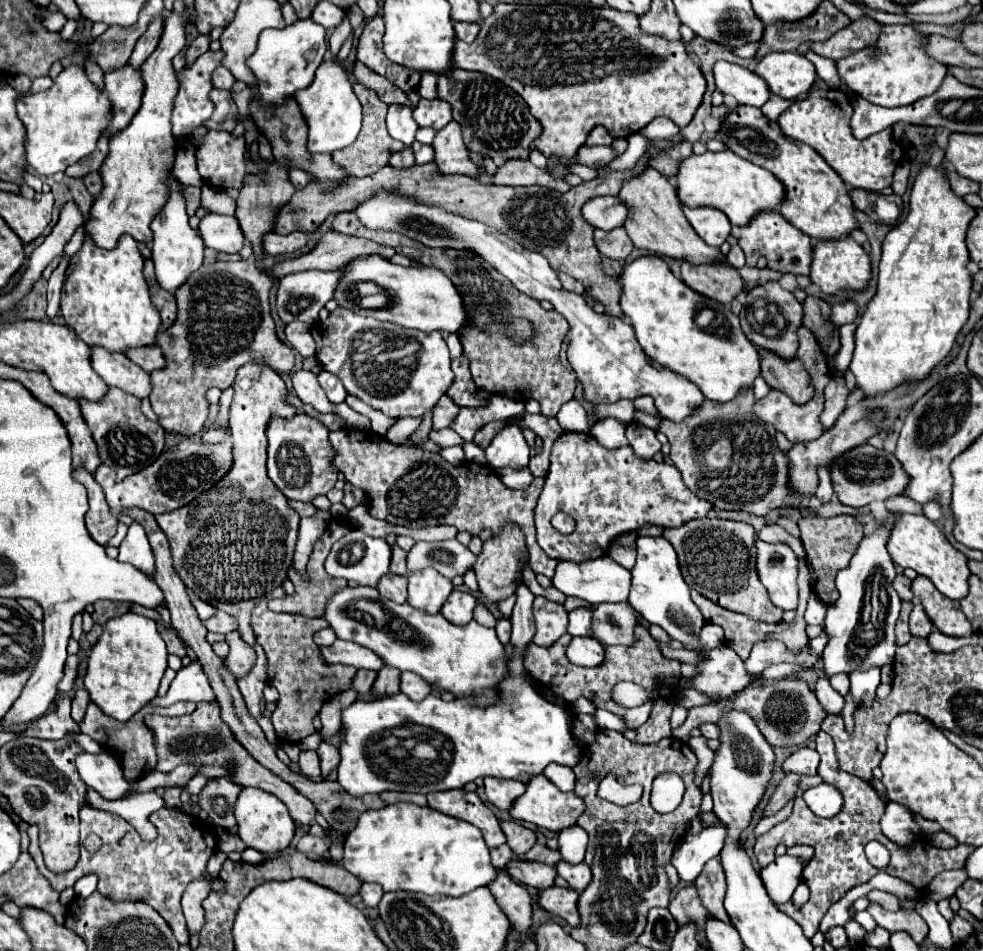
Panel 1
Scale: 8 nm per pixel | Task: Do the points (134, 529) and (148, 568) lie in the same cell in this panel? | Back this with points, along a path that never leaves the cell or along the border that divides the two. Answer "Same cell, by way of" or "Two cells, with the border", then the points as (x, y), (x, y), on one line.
Same cell, by way of (139, 549)

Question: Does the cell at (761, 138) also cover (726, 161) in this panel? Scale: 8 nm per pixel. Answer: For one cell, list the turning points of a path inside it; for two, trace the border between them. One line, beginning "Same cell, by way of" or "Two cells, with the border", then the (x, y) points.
Two cells, with the border (728, 150), (771, 171), (784, 184), (786, 192), (779, 212)

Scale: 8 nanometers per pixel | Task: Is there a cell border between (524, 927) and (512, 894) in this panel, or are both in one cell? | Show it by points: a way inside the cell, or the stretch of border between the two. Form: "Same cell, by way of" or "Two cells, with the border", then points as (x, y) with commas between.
Same cell, by way of (513, 912)

